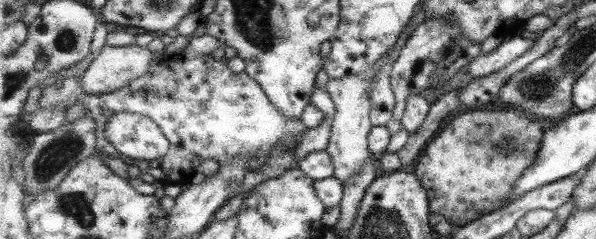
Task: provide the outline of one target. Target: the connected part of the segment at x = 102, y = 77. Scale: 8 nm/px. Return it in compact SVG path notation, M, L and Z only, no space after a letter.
M129 45L127 47L104 46L102 52L95 56L85 74L79 77L81 89L86 94L113 93L127 87L132 81L147 75L149 68L156 61L153 53L144 47Z

